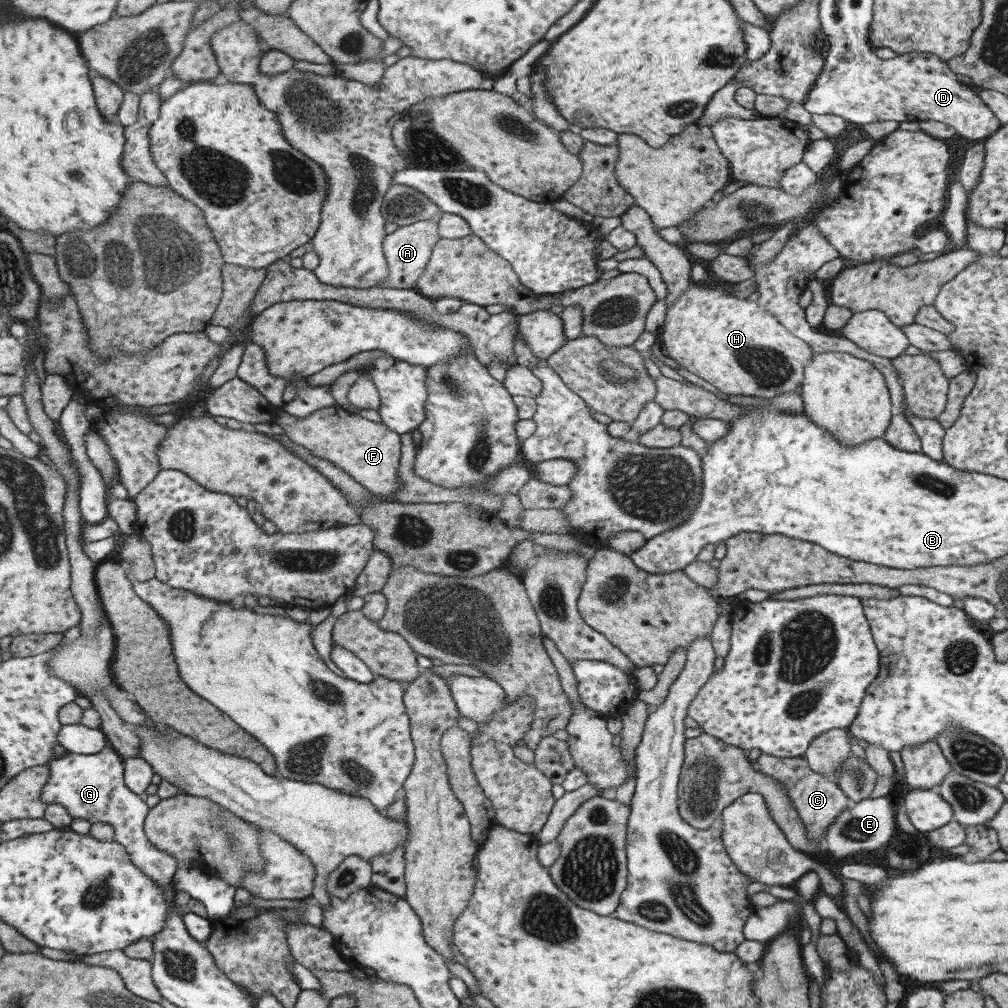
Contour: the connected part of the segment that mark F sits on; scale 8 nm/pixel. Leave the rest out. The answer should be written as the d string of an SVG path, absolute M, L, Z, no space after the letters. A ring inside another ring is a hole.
M327 407L299 418L284 408L279 412L276 424L285 430L295 444L308 448L315 456L332 462L357 479L375 495L388 497L398 487L396 468L400 457L400 435L391 432L384 424L373 422L343 407Z

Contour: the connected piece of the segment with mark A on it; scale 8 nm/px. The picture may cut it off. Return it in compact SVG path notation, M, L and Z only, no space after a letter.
M418 220L407 226L397 226L391 234L386 235L384 247L387 270L387 277L380 281L381 288L413 288L430 262L433 244L437 244L441 236L437 236L437 224L435 220Z

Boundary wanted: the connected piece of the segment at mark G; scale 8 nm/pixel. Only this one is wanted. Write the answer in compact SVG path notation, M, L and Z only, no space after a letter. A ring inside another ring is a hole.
M109 746L99 754L68 753L63 757L53 758L49 763L51 780L42 791L42 798L49 805L54 802L63 805L72 818L88 820L91 826L95 822L110 822L115 827L116 842L127 848L131 859L162 886L166 899L172 902L176 892L174 876L180 869L178 859L175 859L175 855L159 851L150 838L147 838L143 822L149 816L150 806L146 803L145 796L138 795L127 787L124 758Z

